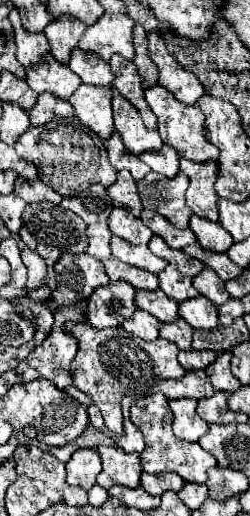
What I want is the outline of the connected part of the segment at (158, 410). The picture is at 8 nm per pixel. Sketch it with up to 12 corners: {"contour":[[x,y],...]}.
{"contour":[[162,393],[138,399],[130,417],[144,433],[146,473],[174,471],[206,483],[216,459],[172,431]]}

